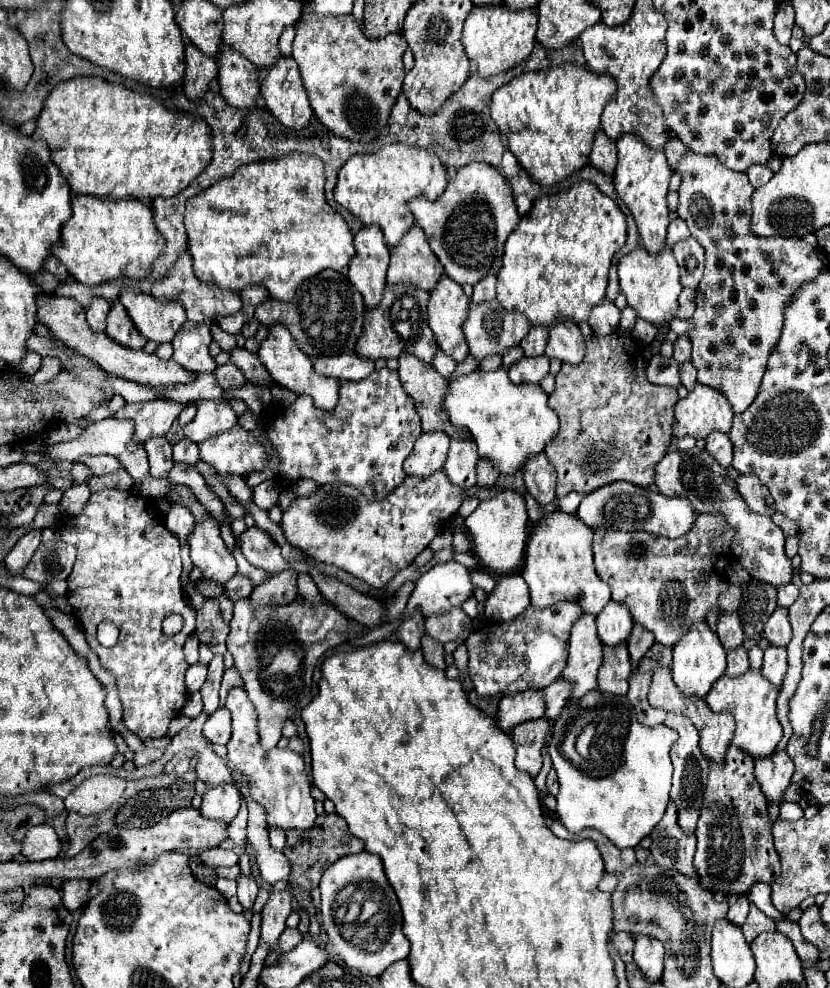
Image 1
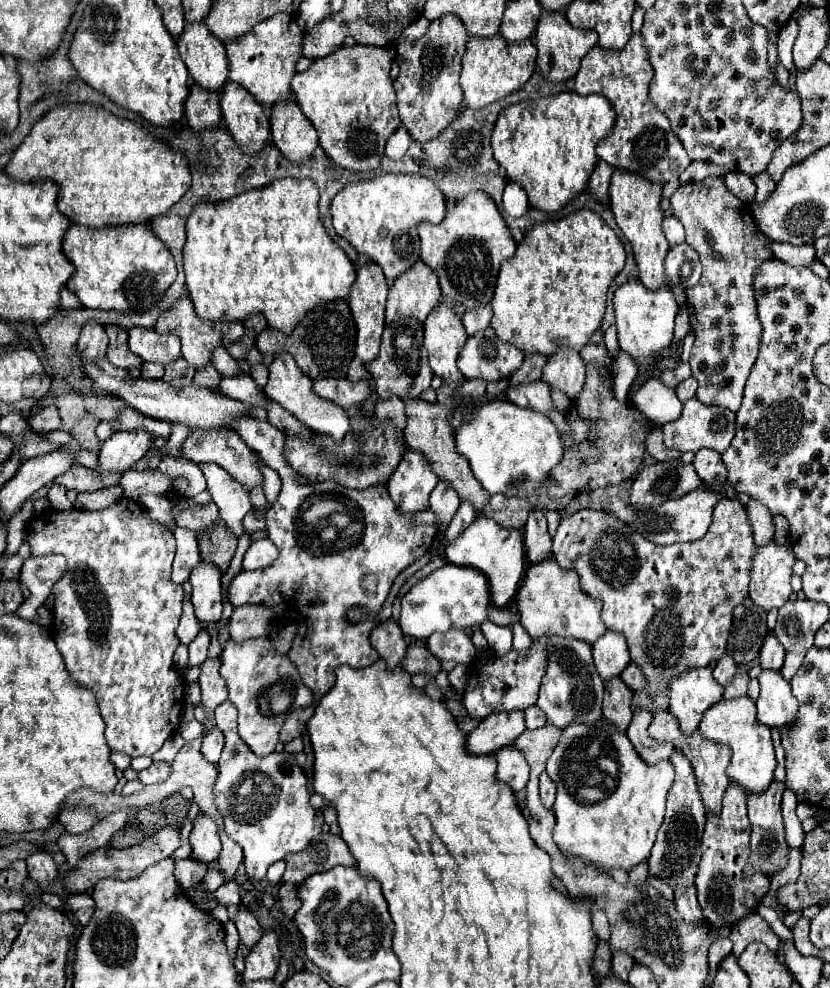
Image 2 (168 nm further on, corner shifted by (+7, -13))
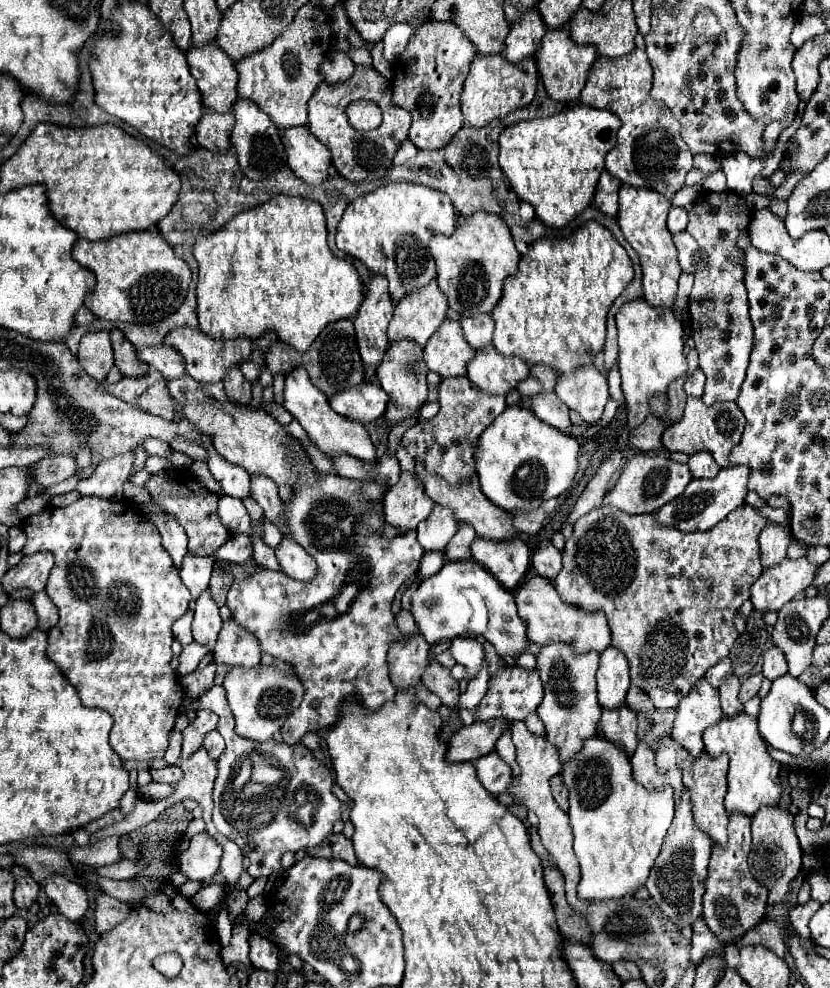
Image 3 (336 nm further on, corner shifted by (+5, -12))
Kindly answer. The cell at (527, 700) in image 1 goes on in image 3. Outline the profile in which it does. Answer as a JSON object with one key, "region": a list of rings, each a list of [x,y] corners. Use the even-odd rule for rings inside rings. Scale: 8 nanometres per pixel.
{"region":[[[503,719],[465,725],[449,739],[445,757],[449,763],[475,761],[495,749],[493,743],[501,737],[501,733],[503,733]]]}

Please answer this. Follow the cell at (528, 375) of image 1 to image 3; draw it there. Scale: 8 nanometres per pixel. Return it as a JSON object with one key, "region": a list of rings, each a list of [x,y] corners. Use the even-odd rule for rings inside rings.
{"region":[[[553,391],[539,393],[539,395],[531,397],[531,409],[541,421],[553,425],[561,433],[567,433],[571,429],[569,409],[567,409],[567,405],[563,405],[559,401],[559,397]]]}

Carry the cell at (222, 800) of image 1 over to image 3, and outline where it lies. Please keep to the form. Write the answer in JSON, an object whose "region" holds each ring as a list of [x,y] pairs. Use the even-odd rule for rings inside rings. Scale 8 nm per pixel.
{"region":[[[199,833],[191,839],[187,851],[181,853],[179,869],[191,881],[209,883],[219,869],[221,853],[223,851],[217,841],[213,841],[207,833]]]}

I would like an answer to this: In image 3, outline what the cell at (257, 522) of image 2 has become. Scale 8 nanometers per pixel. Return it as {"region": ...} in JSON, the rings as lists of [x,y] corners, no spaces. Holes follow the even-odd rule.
{"region":[[[267,519],[263,521],[263,541],[265,541],[265,545],[269,545],[269,547],[273,547],[273,549],[277,549],[279,545],[281,545],[281,541],[283,541],[283,535],[279,533],[279,529],[273,525],[273,523],[269,523]]]}

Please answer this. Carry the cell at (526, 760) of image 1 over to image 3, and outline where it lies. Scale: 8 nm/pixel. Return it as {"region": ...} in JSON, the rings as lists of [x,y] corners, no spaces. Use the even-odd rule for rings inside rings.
{"region":[[[493,751],[487,757],[479,757],[475,761],[477,767],[477,779],[481,785],[491,793],[505,793],[511,781],[511,767]]]}

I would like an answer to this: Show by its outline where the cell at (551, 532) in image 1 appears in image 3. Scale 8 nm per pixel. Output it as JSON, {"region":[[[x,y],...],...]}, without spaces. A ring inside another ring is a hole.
{"region":[[[543,577],[527,579],[515,595],[519,615],[527,621],[527,639],[537,645],[551,645],[551,643],[567,643],[573,647],[575,653],[587,653],[587,651],[605,651],[611,641],[611,631],[607,625],[607,619],[603,613],[595,611],[581,611],[573,605],[565,605],[555,589],[555,585]]]}

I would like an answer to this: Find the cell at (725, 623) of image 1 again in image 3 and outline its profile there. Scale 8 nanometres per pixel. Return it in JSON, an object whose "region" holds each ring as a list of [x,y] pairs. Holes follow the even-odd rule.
{"region":[[[727,677],[719,689],[721,693],[721,707],[723,707],[723,717],[735,717],[737,713],[743,711],[743,705],[739,701],[739,679],[737,677]]]}

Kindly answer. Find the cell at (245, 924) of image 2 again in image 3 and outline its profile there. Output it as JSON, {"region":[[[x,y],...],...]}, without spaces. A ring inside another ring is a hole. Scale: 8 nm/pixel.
{"region":[[[251,935],[249,937],[249,945],[251,945],[251,953],[249,959],[253,963],[255,969],[263,969],[263,971],[279,971],[279,959],[277,959],[277,945],[273,945],[269,939],[261,937],[261,935]]]}

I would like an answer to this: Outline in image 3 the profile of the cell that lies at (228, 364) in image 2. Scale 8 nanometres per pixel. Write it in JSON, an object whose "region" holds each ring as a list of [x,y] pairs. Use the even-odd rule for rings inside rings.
{"region":[[[233,367],[233,369],[229,371],[229,375],[225,377],[223,385],[225,385],[227,397],[229,397],[233,403],[247,405],[247,403],[251,401],[251,383],[241,375],[239,367]]]}

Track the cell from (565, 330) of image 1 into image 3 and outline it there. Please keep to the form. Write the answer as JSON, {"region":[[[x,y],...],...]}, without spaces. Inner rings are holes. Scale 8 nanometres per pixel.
{"region":[[[587,365],[579,371],[559,375],[555,393],[583,421],[597,423],[609,399],[607,377],[601,371],[597,371],[595,365]]]}

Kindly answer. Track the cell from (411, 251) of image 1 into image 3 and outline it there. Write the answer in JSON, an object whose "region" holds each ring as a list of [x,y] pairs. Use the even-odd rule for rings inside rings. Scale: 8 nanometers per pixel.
{"region":[[[433,279],[429,285],[397,303],[393,321],[389,323],[389,341],[409,339],[425,347],[429,337],[447,319],[447,309],[447,297]]]}

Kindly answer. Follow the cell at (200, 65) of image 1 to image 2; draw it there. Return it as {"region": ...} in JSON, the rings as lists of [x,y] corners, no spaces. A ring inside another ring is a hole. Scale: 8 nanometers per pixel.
{"region":[[[193,84],[189,98],[185,102],[185,118],[193,130],[213,128],[221,122],[221,108],[219,108],[219,92],[213,94],[209,90],[201,90],[201,86]]]}

